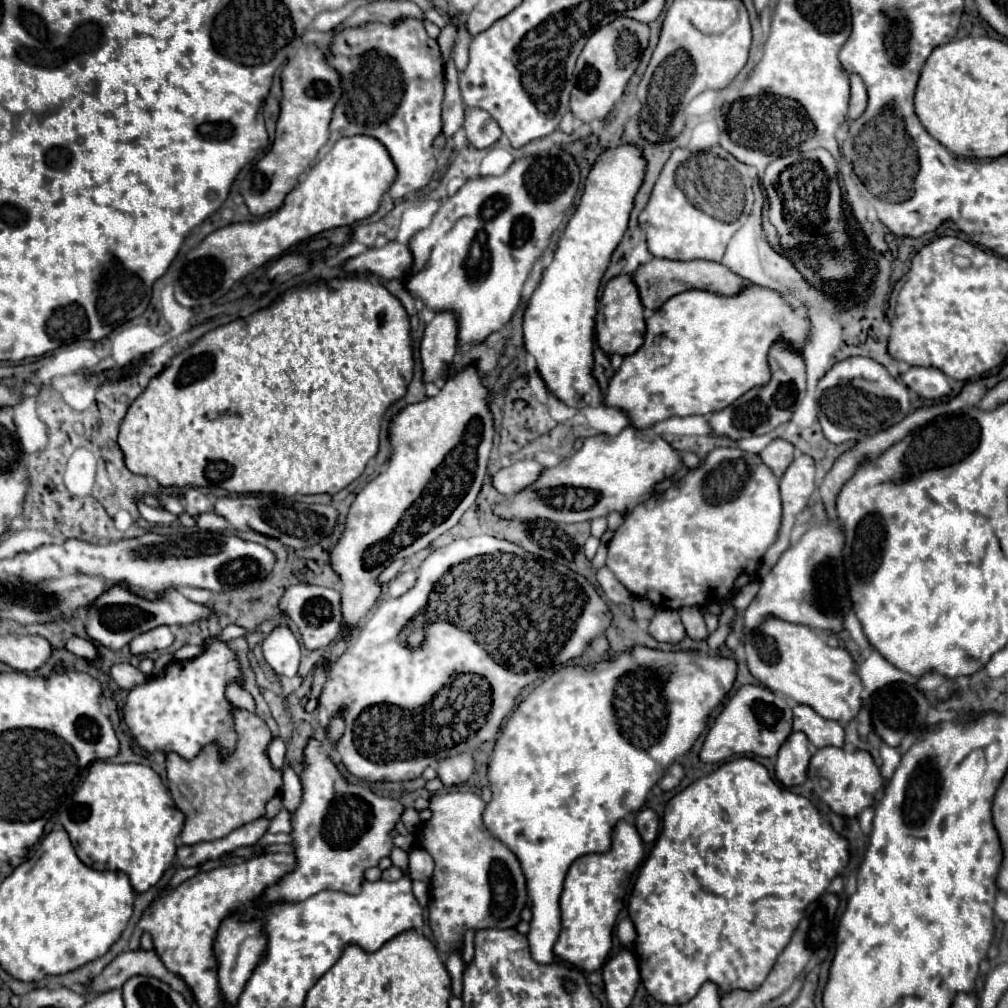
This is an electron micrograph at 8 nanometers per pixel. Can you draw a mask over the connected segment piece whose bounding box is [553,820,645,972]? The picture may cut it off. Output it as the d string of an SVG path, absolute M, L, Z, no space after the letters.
M621 820L613 828L613 846L609 852L587 854L571 864L561 892L561 934L553 948L559 958L587 972L599 970L603 966L611 950L613 926L619 912L623 910L629 882L639 870L643 858L645 850L637 828Z

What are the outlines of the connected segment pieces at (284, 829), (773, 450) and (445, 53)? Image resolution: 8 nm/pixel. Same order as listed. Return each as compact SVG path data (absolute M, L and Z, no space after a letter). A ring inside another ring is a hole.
M283 809L273 820L270 821L268 832L277 834L290 833L291 831L291 813L289 813L286 809Z
M771 440L761 452L761 460L765 466L769 466L773 470L773 474L777 478L781 478L785 474L785 468L791 464L795 454L793 444L789 444L787 440Z
M447 24L447 26L441 30L437 42L439 42L439 48L441 48L443 62L447 62L449 56L451 56L451 50L453 50L453 42L455 42L455 28L453 28L451 24Z

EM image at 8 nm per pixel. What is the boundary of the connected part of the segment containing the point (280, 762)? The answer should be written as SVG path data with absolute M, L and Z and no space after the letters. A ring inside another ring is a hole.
M277 736L271 740L269 748L267 748L267 754L269 754L269 760L273 764L273 768L283 768L285 766L285 742Z

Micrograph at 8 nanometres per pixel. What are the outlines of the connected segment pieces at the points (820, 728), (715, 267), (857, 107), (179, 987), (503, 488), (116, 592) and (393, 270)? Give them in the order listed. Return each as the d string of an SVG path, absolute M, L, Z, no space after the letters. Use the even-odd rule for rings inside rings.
M797 704L793 708L793 730L803 732L815 748L825 746L841 748L845 738L843 726L839 722L819 716L817 712L813 712L813 708L805 704Z
M653 258L651 262L639 266L633 272L633 280L639 286L643 306L645 308L651 308L651 310L657 310L671 296L681 294L681 292L687 292L687 290L705 290L705 292L713 292L713 294L719 294L719 296L735 296L735 294L743 292L749 286L747 280L743 280L741 276L737 276L735 272L731 272L729 268L725 268L723 264L711 262L711 260L677 262L677 260Z
M851 74L851 100L849 100L849 120L857 120L857 116L861 116L867 108L867 92L865 92L865 84L857 74Z
M127 950L123 954L119 954L111 964L107 964L103 968L103 972L99 976L95 976L91 980L91 984L87 986L89 990L101 994L101 992L107 992L107 990L115 990L115 988L121 988L125 984L127 978L135 976L135 974L143 974L143 976L153 976L153 978L159 978L163 982L167 982L169 986L173 986L177 992L181 992L181 996L191 1004L193 1002L193 996L191 996L191 990L187 988L187 984L171 974L163 962L157 958L157 954L151 950L151 952L143 952L143 950Z
M519 460L499 470L493 476L493 486L505 496L513 496L513 492L521 492L521 488L529 488L529 484L533 484L533 480L537 480L537 476L541 476L543 470L545 466L541 466L535 460Z
M123 584L113 586L111 590L107 590L87 612L87 634L91 640L111 648L111 650L121 650L123 646L127 646L135 636L153 630L157 626L187 626L187 624L195 624L201 620L209 620L213 618L213 610L205 604L199 602L191 602L187 600L183 594L179 594L177 590L167 590L167 594L155 602L139 598L135 594L131 594Z
M389 242L383 248L369 248L367 252L349 258L343 264L345 272L355 274L375 274L379 278L391 280L391 278L405 278L411 268L411 252L407 246L399 242Z

